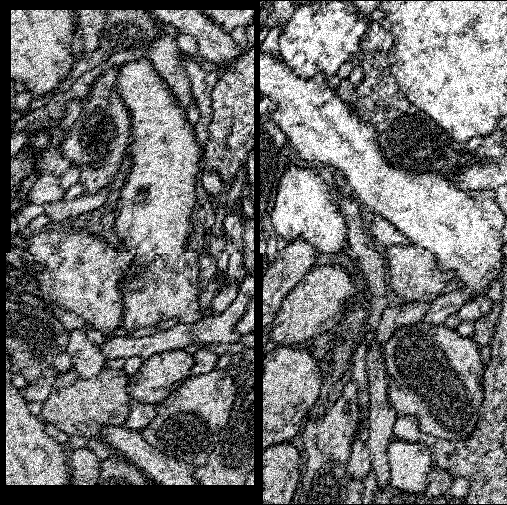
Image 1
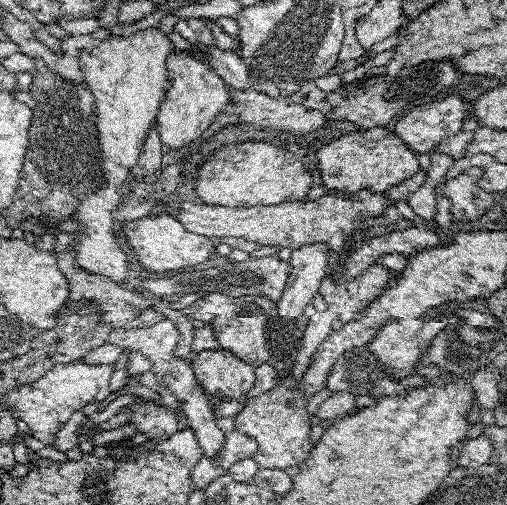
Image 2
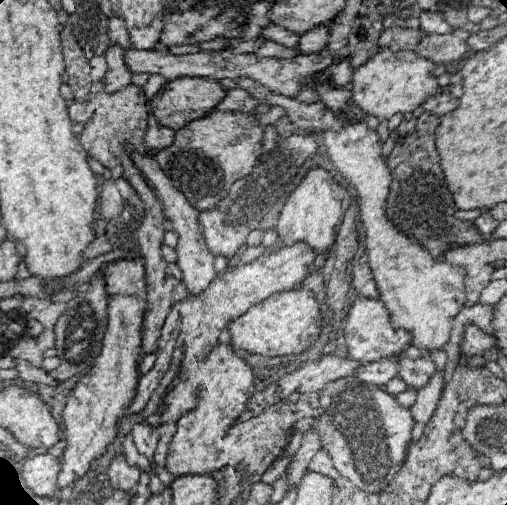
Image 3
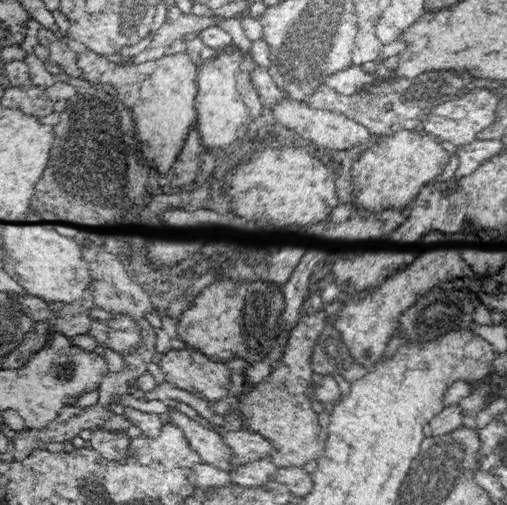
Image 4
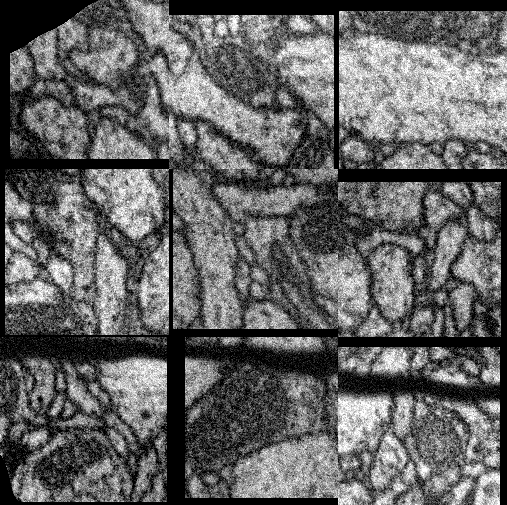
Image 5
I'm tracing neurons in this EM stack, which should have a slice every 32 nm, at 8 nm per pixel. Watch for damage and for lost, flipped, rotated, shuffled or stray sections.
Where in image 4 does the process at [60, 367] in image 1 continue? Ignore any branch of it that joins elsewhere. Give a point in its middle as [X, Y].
[248, 476]

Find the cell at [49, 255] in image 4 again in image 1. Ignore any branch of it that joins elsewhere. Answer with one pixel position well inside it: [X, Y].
[315, 36]

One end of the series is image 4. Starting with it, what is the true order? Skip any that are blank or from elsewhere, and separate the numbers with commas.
4, 5, 2, 3, 1

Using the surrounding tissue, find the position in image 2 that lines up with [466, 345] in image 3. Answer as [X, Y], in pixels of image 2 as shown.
[140, 9]

